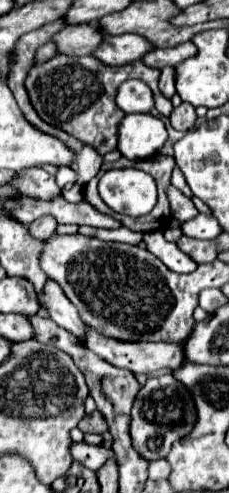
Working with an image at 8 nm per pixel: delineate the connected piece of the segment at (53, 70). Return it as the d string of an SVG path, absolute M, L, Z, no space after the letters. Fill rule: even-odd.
M55 55L49 61L35 65L25 79L25 89L29 93L29 101L39 117L63 129L65 133L79 139L83 145L91 145L99 155L105 155L117 147L117 125L125 117L119 107L115 107L115 91L119 83L127 79L141 79L145 81L151 91L155 93L155 107L161 115L169 117L173 105L171 101L159 95L159 71L143 67L143 61L135 61L123 67L107 67L91 57L67 57Z

